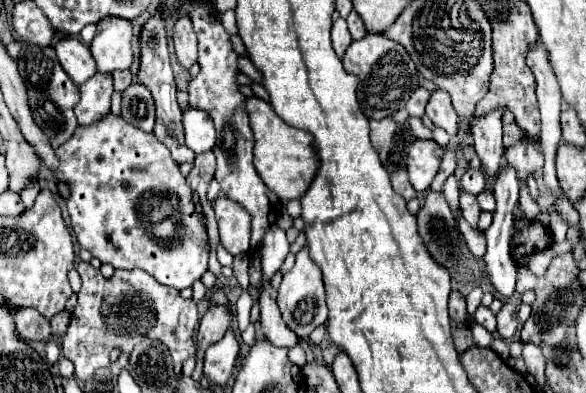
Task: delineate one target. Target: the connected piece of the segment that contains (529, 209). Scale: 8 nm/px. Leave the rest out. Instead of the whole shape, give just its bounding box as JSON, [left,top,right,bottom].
[519,183,539,221]

